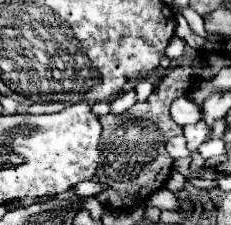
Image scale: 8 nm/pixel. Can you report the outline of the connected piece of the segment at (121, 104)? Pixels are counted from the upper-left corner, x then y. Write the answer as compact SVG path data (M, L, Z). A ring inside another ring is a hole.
M128 90L128 92L124 92L122 96L118 96L116 100L110 102L110 114L120 116L120 114L124 114L132 104L134 104L134 90Z

